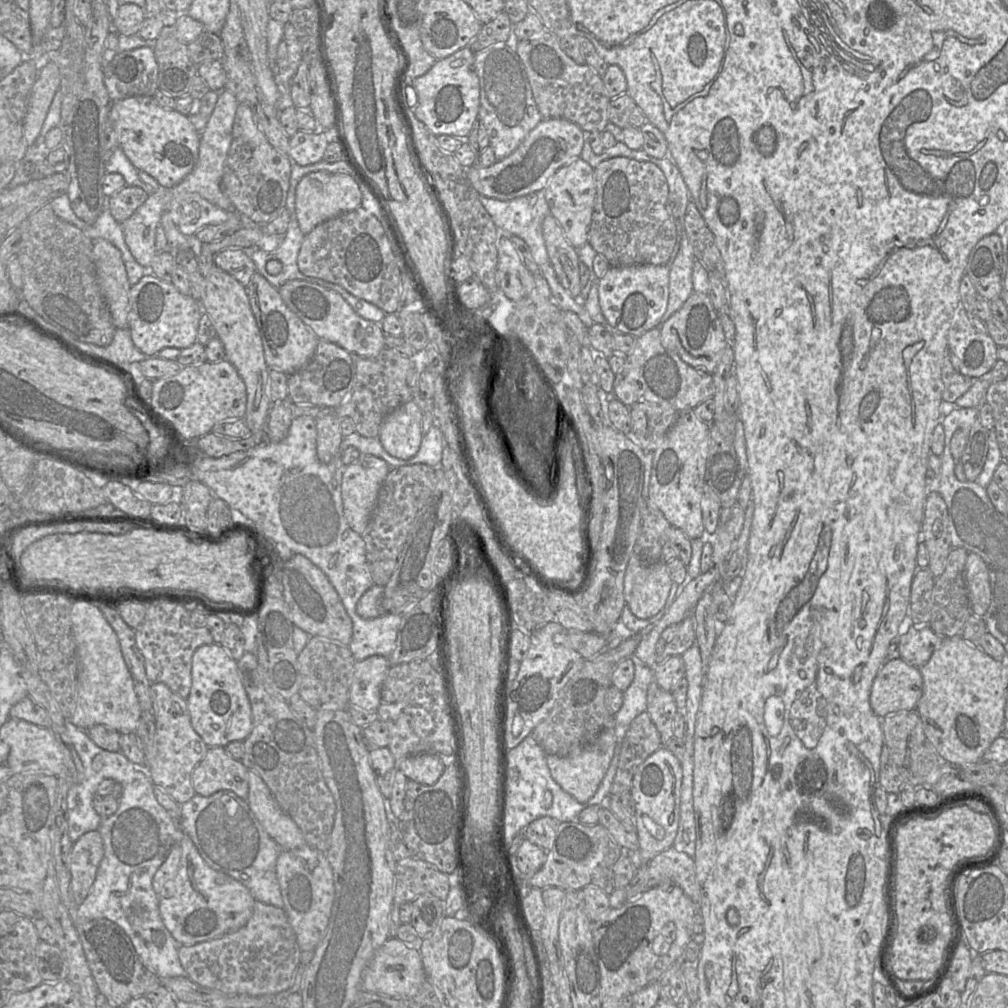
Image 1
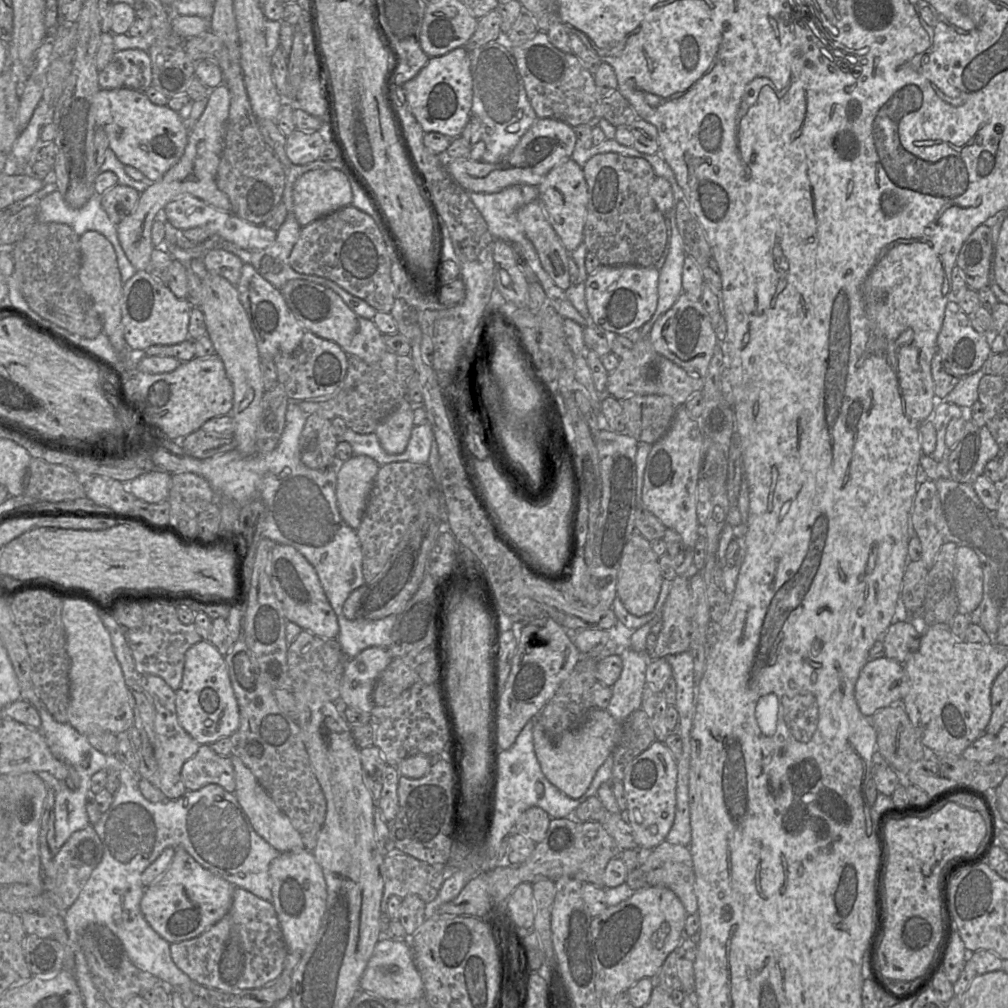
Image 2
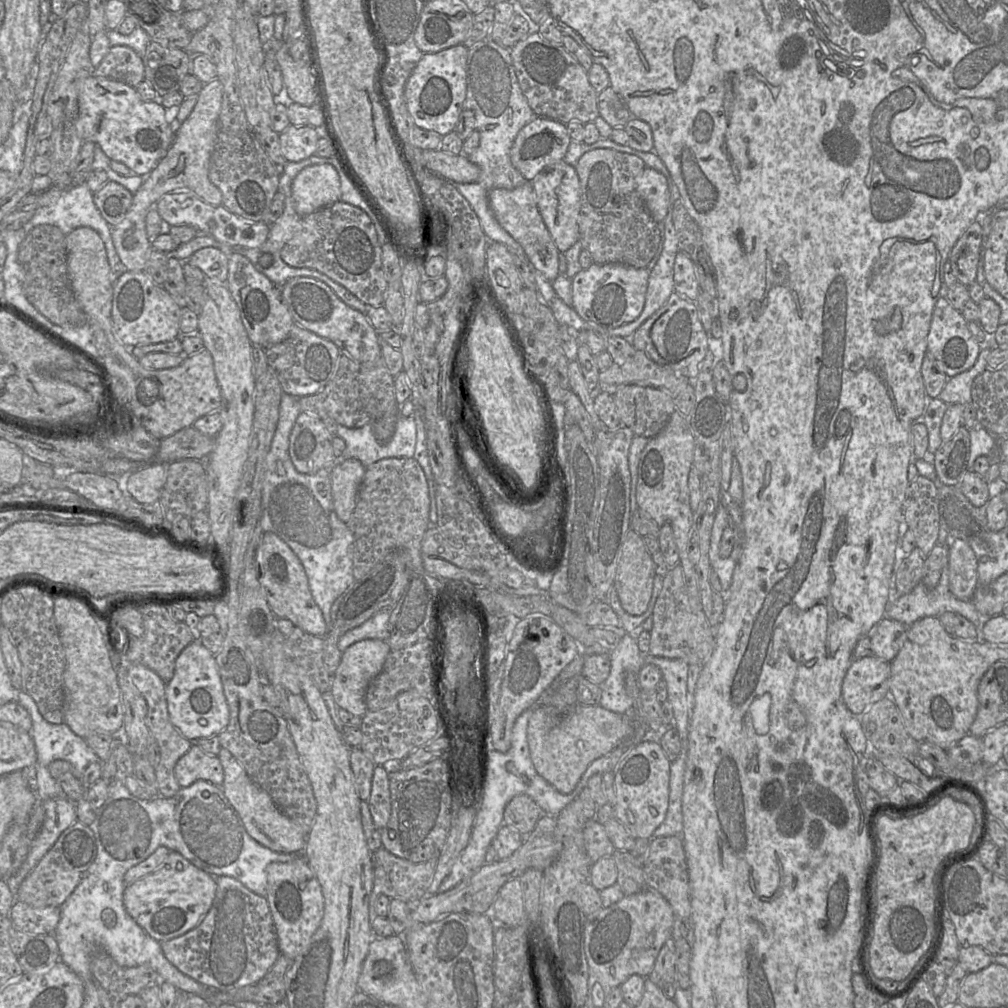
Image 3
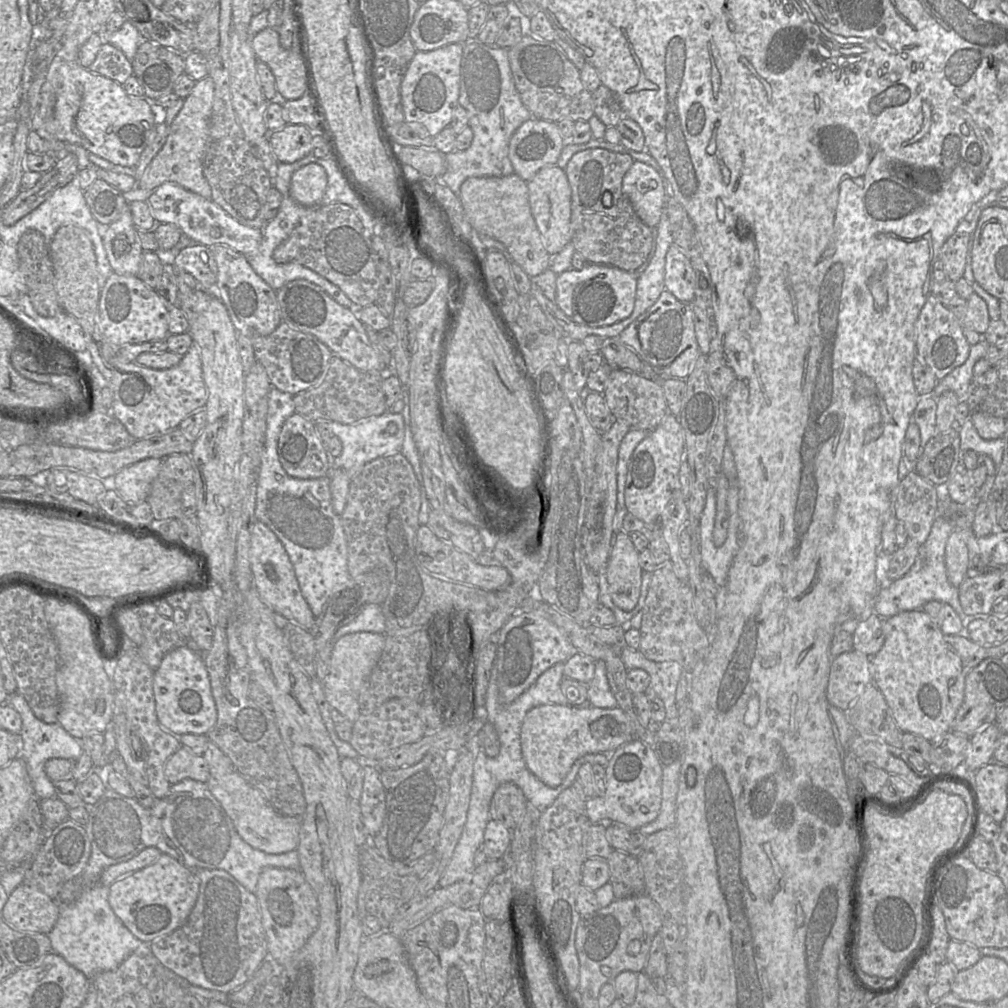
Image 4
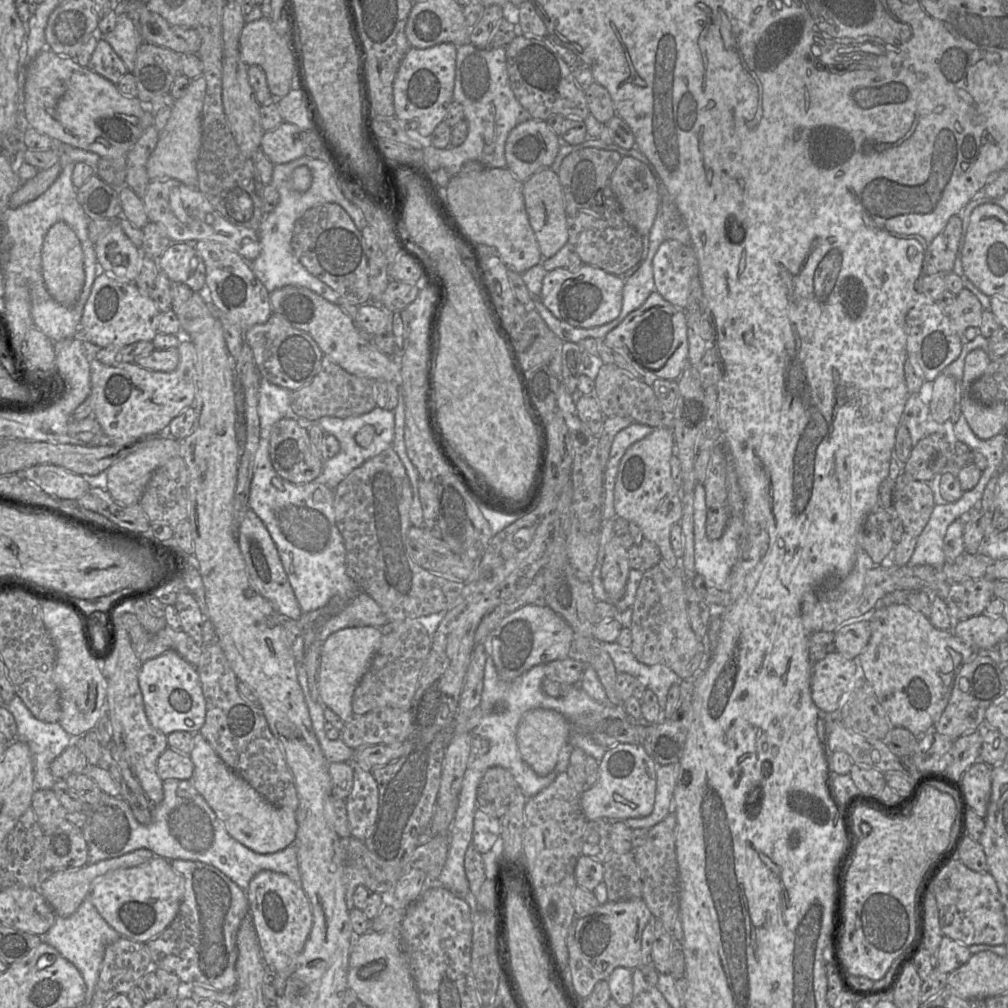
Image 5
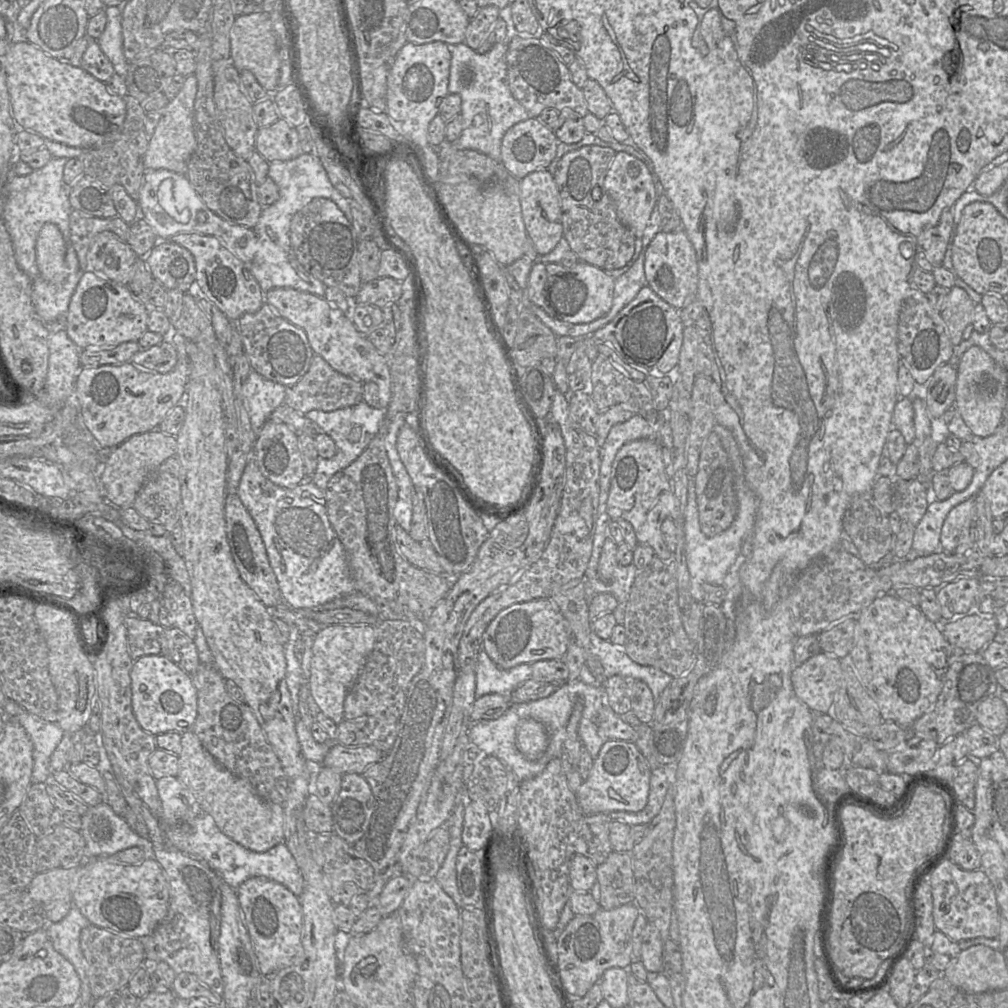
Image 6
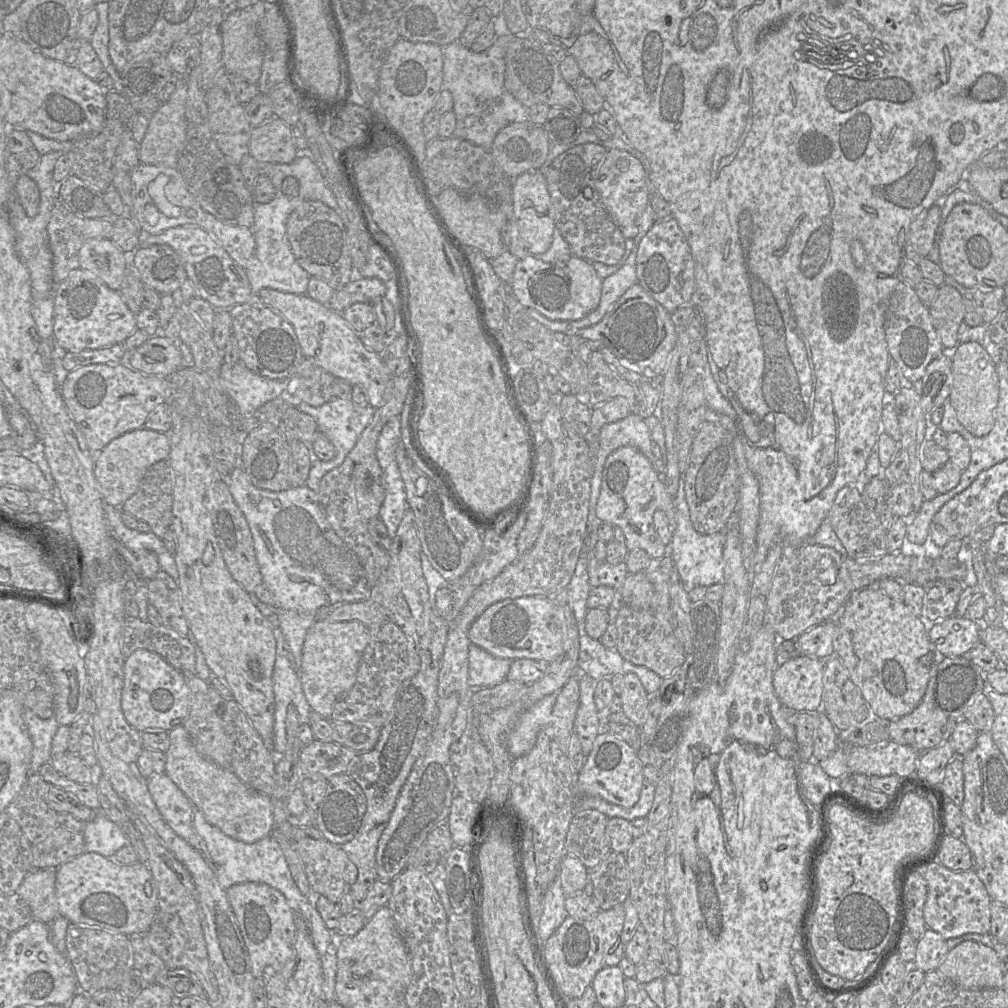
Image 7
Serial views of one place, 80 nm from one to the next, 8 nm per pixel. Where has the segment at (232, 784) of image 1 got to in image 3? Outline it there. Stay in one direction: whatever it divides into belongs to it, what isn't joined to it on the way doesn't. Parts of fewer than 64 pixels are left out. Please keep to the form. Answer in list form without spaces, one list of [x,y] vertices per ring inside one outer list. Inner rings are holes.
[[[194,744],[177,761],[174,774],[181,787],[188,787],[197,780],[203,780],[221,788],[224,781],[223,767],[218,757],[205,753]]]

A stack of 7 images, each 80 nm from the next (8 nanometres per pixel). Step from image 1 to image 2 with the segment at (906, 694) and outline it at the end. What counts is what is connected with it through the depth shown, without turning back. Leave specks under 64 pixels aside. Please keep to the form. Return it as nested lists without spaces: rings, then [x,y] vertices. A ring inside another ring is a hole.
[[[886,656],[868,659],[854,688],[857,705],[867,717],[878,709],[901,703],[903,664]]]

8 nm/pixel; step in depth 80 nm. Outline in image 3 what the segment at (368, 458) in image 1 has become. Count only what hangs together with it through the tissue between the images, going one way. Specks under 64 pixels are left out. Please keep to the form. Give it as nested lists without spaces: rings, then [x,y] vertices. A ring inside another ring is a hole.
[[[357,459],[338,461],[330,473],[332,499],[338,518],[347,523],[356,507],[366,467]]]

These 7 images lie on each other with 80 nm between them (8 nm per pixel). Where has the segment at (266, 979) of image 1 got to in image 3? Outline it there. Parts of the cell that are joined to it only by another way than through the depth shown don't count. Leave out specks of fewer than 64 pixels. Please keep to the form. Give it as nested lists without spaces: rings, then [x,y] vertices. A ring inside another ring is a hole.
[[[221,875],[214,878],[217,889],[209,911],[200,923],[187,933],[170,940],[159,941],[162,951],[167,960],[180,972],[209,987],[208,989],[230,991],[255,985],[264,978],[281,955],[269,904],[265,897],[250,891],[233,877]]]

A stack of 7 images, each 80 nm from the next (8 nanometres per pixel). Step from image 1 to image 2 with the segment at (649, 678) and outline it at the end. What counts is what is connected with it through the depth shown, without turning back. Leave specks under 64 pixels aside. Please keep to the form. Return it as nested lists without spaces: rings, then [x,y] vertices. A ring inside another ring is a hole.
[[[631,648],[621,650],[623,668],[619,679],[611,687],[612,698],[608,712],[617,721],[624,723],[636,710],[641,709],[642,695],[646,687],[646,669],[650,657]]]

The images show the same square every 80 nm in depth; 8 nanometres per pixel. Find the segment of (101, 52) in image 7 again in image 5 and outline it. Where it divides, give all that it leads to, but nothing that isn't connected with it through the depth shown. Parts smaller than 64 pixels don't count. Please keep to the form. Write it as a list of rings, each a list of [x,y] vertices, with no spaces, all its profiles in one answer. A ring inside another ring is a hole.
[[[118,13],[114,30],[101,37],[110,44],[117,55],[122,59],[128,73],[132,73],[137,50],[146,42],[128,15]]]

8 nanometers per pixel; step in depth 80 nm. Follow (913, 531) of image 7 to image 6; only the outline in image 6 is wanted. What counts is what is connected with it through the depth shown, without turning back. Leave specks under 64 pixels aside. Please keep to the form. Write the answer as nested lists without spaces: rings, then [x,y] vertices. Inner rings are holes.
[[[983,472],[979,484],[973,491],[966,491],[963,494],[955,492],[954,495],[945,500],[935,501],[928,505],[924,516],[914,530],[913,551],[910,554],[910,560],[944,552],[940,535],[945,518],[953,507],[975,496],[991,473]]]

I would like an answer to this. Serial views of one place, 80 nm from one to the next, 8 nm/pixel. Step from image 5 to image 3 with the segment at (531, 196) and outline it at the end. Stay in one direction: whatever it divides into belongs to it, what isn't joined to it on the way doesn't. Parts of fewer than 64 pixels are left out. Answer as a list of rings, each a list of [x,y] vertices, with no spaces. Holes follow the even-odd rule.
[[[557,161],[546,166],[532,181],[539,212],[551,237],[561,253],[571,248],[579,240],[578,218],[581,207],[581,186],[575,167]]]

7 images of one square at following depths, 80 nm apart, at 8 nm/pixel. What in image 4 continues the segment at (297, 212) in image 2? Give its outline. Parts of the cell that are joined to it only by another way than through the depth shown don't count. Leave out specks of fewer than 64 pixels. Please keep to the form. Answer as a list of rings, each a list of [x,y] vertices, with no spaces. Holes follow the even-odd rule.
[[[316,163],[307,164],[296,170],[290,181],[290,195],[305,207],[320,207],[327,187],[325,169]]]

